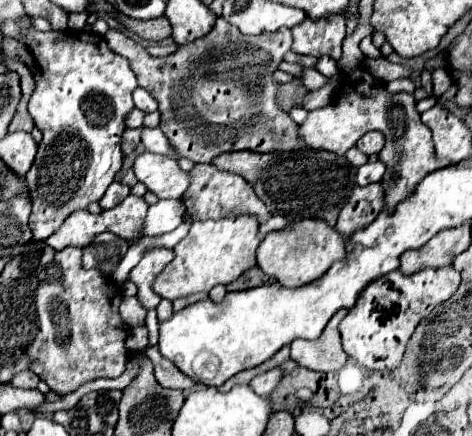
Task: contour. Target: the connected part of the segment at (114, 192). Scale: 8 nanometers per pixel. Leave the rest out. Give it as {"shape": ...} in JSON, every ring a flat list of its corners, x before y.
{"shape":[[113,182,109,188,107,188,107,192,103,194,103,198,99,200,99,206,103,208,103,210,109,210,109,208,115,208,117,204,121,204,121,200,125,200,125,196,129,194,129,186,127,184,123,184,123,182]]}

